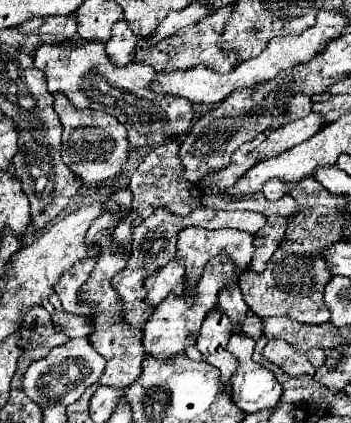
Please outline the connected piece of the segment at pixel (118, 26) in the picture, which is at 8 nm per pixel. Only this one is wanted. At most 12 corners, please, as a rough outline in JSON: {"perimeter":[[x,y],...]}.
{"perimeter":[[120,19],[106,43],[108,57],[116,65],[134,59],[140,37]]}

